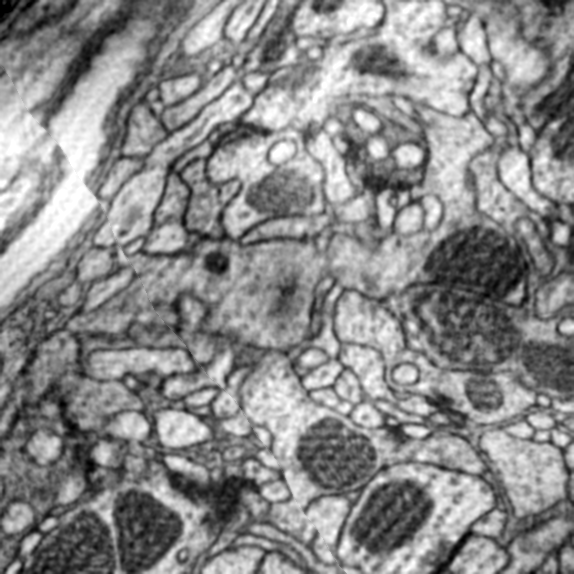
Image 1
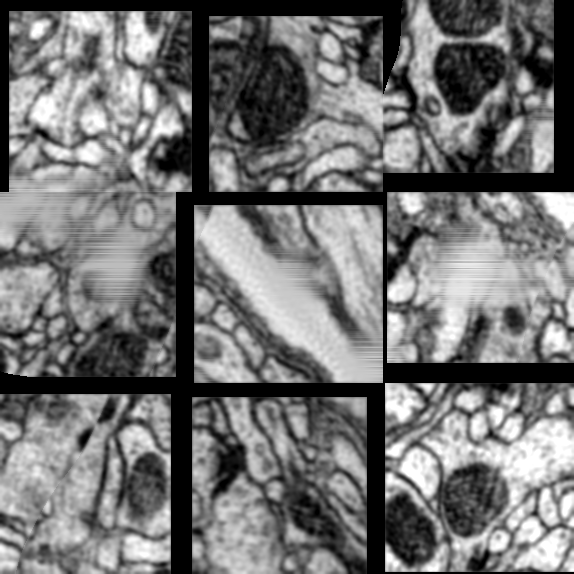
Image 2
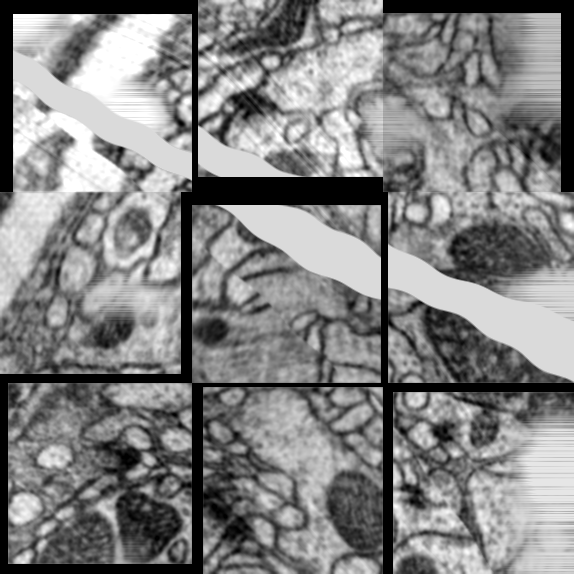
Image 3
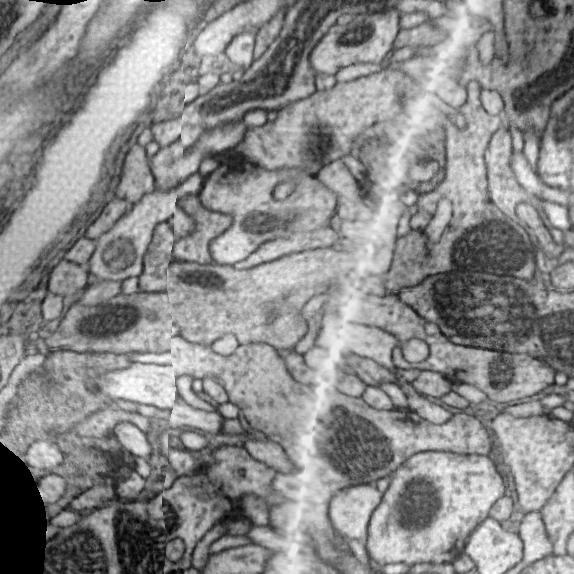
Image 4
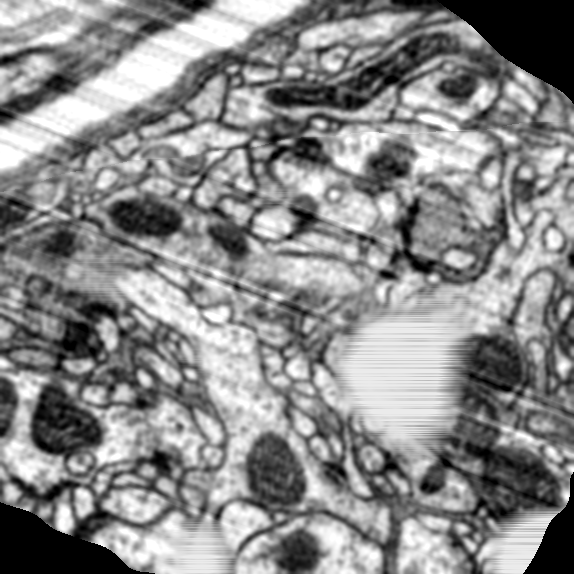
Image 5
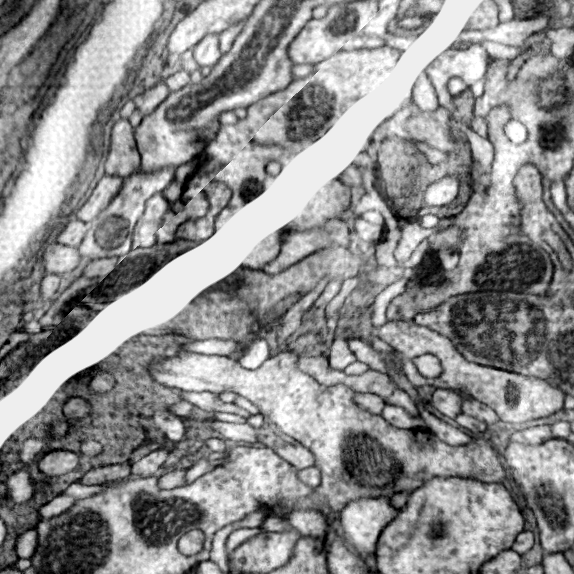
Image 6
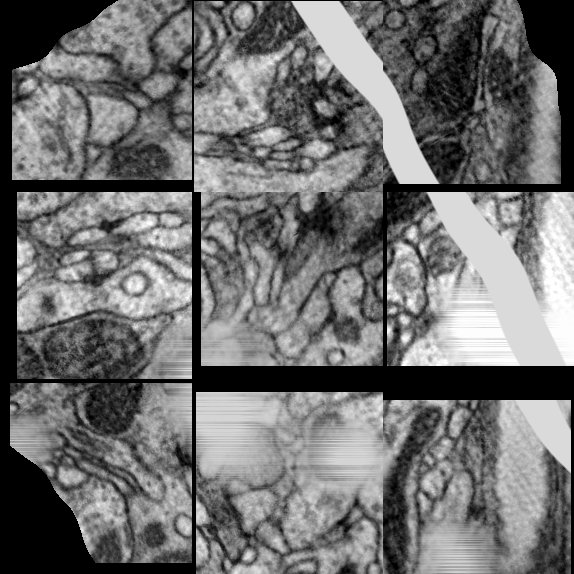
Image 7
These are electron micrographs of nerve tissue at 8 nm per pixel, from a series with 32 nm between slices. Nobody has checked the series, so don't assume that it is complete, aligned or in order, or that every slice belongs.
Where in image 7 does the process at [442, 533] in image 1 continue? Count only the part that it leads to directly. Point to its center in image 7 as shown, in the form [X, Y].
[37, 157]

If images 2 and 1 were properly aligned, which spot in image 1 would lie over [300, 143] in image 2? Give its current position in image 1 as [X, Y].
[513, 223]

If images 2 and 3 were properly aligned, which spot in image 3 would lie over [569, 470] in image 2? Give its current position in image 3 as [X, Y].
[305, 409]

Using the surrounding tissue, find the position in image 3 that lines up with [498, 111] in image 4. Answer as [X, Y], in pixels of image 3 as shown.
[483, 131]

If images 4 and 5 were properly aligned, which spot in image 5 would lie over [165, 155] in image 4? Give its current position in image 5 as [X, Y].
[243, 93]

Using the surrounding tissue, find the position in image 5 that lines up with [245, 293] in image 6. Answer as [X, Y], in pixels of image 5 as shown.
[238, 253]

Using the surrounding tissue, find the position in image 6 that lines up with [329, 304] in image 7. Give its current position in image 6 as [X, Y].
[280, 244]

